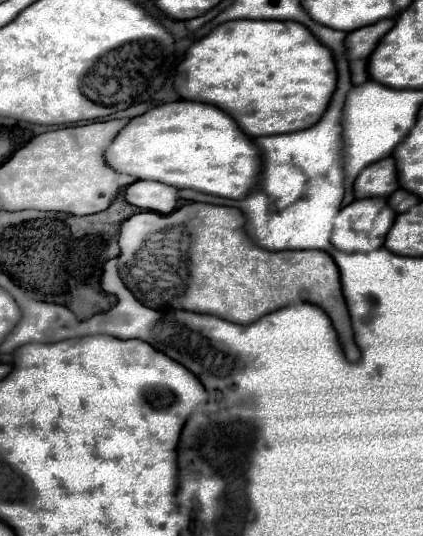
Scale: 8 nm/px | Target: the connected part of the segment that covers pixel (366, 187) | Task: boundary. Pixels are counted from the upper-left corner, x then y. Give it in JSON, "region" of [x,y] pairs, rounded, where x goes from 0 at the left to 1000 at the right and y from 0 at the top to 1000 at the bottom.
{"region":[[[929,293],[901,297],[887,308],[863,312],[839,338],[839,371],[863,368],[920,368],[943,353]]]}

